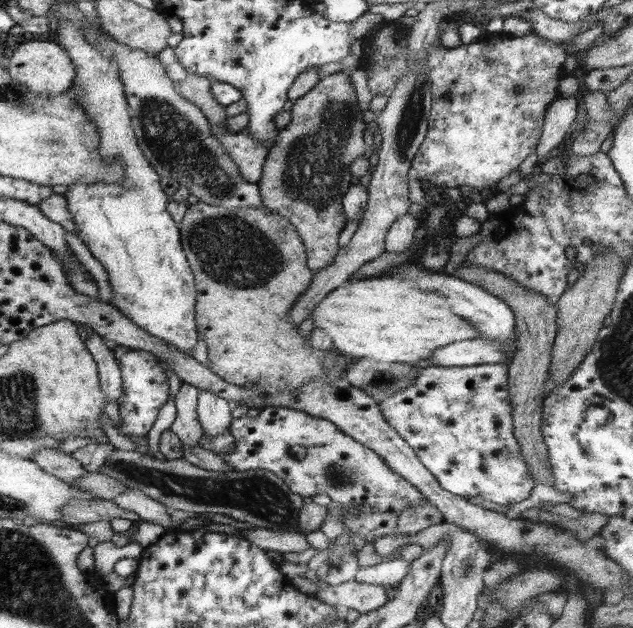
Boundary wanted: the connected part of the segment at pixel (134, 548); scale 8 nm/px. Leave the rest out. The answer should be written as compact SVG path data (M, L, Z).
M111 540L99 542L93 547L93 557L95 557L95 568L93 570L104 577L113 571L117 561L121 561L121 559L135 559L138 561L143 550L144 547L138 542L130 542L125 546L117 546Z

